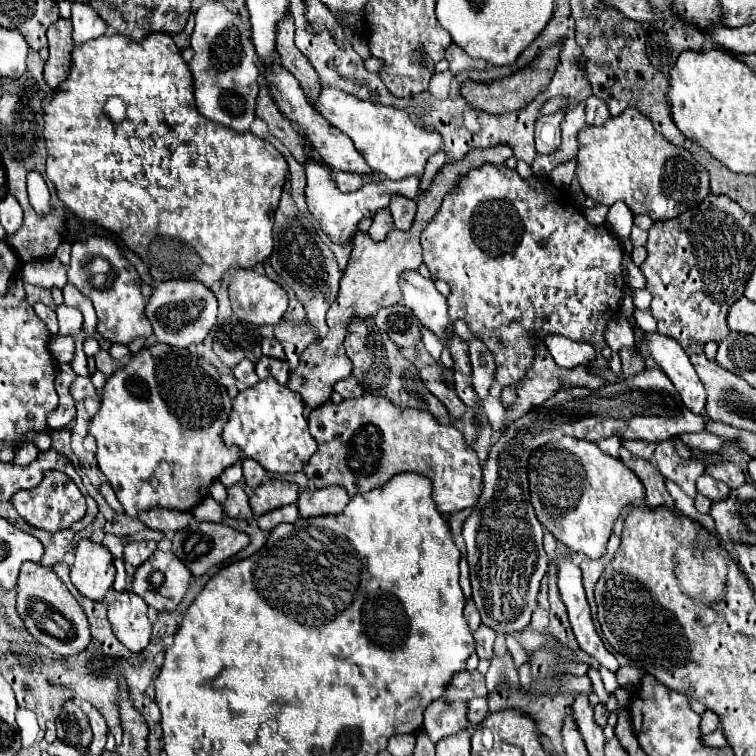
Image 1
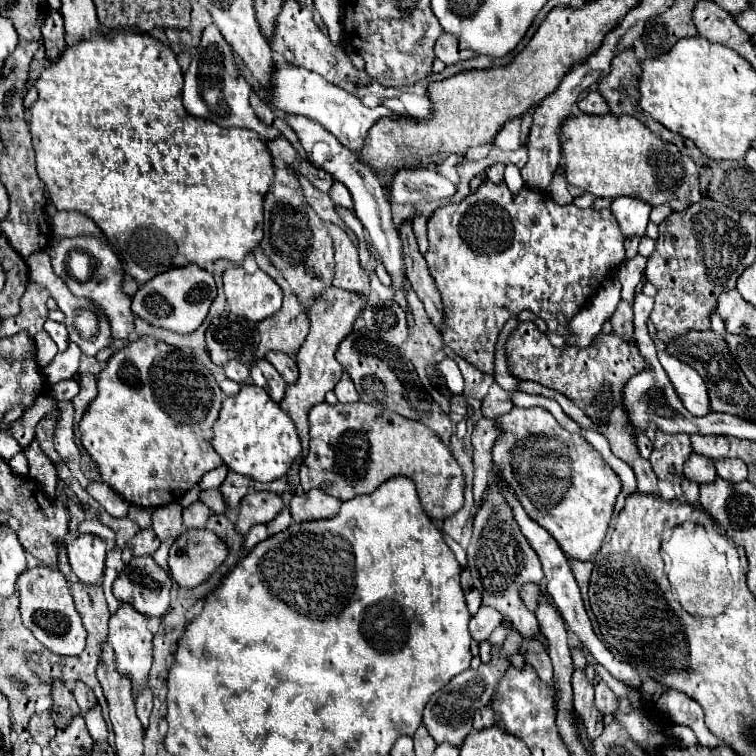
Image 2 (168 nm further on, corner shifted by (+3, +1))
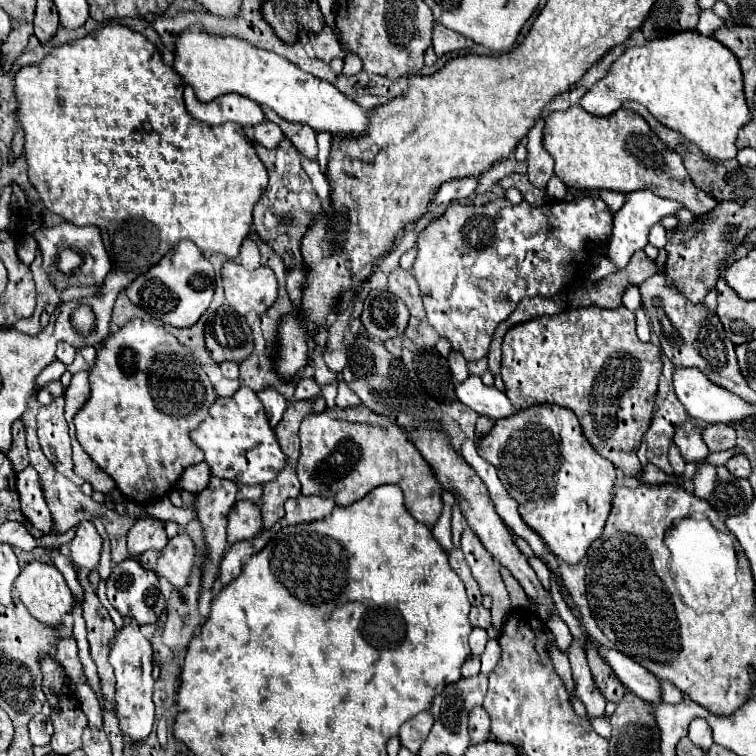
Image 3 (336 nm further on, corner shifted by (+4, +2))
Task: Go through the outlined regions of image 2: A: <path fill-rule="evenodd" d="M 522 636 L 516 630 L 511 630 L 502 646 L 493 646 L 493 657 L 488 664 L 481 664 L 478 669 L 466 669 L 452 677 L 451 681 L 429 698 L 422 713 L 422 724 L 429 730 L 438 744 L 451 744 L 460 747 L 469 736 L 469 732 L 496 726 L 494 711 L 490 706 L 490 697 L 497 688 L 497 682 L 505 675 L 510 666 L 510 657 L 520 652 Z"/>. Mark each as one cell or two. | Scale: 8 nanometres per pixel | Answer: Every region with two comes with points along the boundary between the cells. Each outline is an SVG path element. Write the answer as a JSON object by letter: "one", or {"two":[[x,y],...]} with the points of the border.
{"A":{"two":[[489,704],[484,704],[473,715],[471,726],[473,728]]}}

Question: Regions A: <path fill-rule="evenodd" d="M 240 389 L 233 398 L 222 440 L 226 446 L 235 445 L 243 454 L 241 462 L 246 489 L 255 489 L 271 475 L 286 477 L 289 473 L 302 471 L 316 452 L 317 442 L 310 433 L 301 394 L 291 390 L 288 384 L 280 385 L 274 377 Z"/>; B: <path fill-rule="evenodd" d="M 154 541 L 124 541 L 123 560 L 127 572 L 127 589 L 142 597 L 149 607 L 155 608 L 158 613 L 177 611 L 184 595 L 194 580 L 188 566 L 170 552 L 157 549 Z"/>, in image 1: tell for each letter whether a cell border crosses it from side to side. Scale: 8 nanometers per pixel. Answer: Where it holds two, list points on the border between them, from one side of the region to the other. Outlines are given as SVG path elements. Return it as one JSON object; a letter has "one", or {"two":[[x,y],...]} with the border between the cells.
{"A":{"two":[[243,457],[253,457],[270,475]]},"B":{"two":[[157,549],[135,570],[130,580],[131,588]]}}

